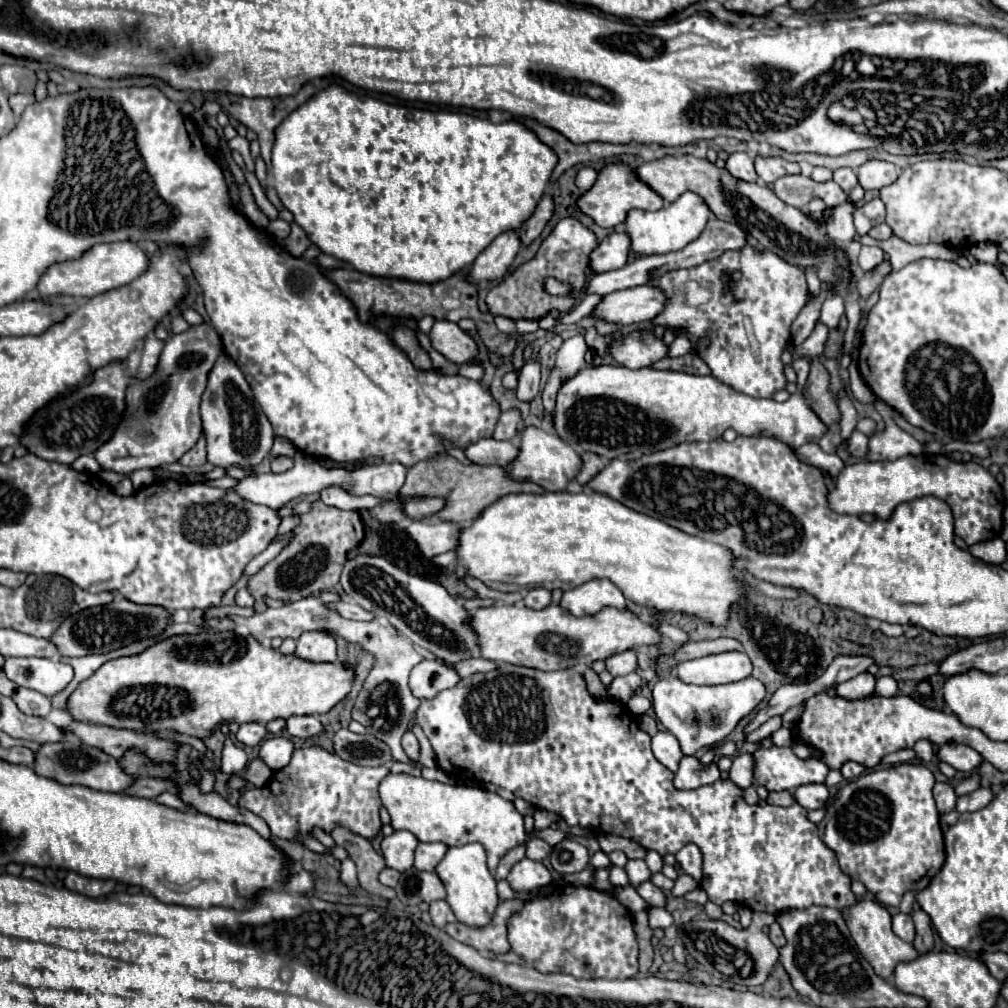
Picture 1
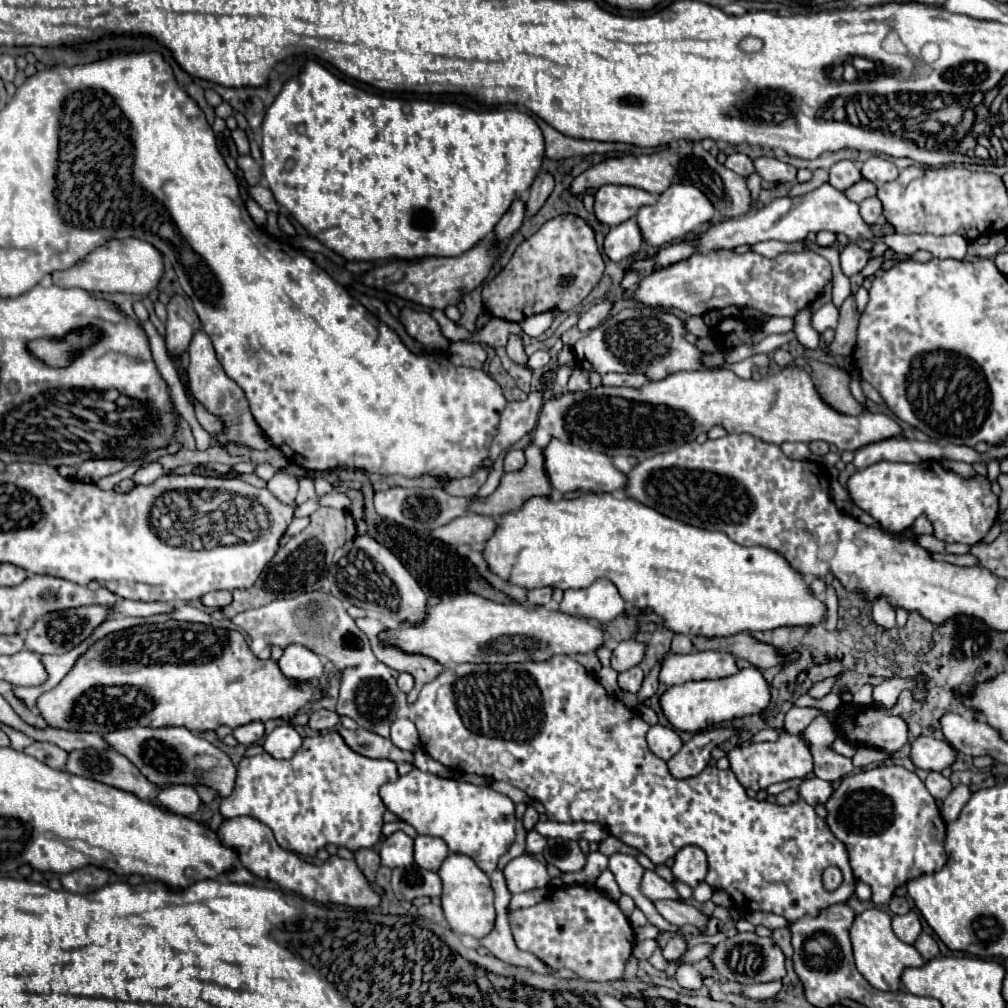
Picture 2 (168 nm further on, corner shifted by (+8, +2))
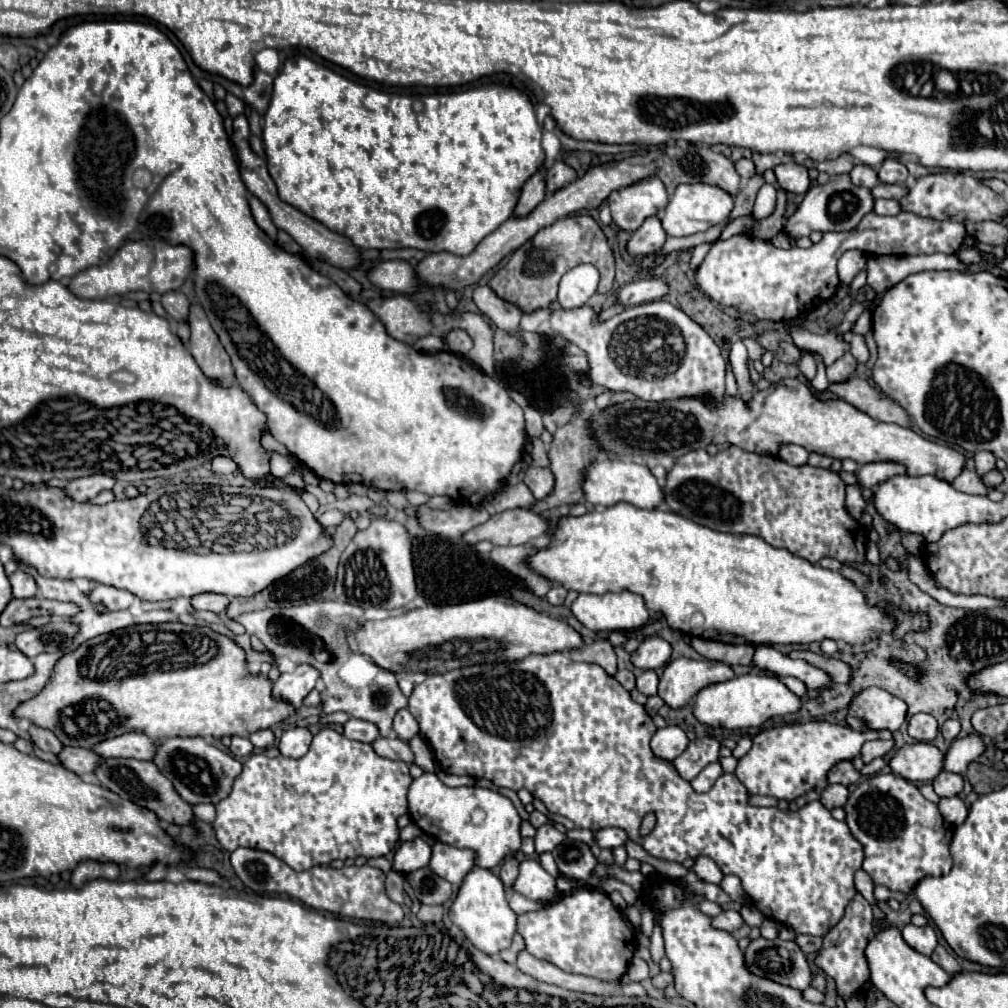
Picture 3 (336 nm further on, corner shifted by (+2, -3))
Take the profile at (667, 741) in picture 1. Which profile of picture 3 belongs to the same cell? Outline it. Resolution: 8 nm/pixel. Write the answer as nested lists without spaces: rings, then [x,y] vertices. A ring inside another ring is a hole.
[[[669,725],[663,729],[657,729],[651,739],[651,749],[657,757],[673,761],[677,755],[681,755],[689,745],[689,739],[681,727]]]

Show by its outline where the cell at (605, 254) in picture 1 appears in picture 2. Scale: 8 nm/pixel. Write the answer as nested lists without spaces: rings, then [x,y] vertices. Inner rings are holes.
[[[629,218],[627,222],[609,230],[609,234],[605,236],[605,242],[603,242],[603,254],[609,260],[619,262],[619,260],[633,256],[641,244],[643,244],[643,240],[641,240],[639,226],[637,226],[635,218]]]

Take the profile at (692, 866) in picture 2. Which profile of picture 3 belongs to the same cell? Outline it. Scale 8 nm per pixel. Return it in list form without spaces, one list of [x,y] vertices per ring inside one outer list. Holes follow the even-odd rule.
[[[697,857],[697,861],[695,861],[695,865],[691,867],[691,871],[697,873],[697,877],[703,879],[703,881],[707,881],[707,883],[721,883],[721,879],[723,879],[721,869],[719,869],[717,863],[715,863],[713,859],[709,859],[709,857]]]

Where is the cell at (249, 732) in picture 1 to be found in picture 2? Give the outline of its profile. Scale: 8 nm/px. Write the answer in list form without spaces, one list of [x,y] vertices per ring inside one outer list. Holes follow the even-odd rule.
[[[249,722],[249,724],[243,724],[243,726],[237,726],[233,730],[233,736],[237,738],[239,744],[245,744],[245,746],[251,746],[255,742],[259,742],[263,738],[263,722]]]

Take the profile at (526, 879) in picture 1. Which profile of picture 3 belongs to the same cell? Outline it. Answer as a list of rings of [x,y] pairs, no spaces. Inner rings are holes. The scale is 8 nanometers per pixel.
[[[525,859],[519,867],[519,877],[515,879],[515,891],[531,901],[549,901],[555,895],[555,877],[551,877],[539,861]]]

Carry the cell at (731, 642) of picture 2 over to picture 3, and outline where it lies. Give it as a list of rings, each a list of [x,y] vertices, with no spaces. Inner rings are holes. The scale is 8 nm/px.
[[[793,651],[789,657],[793,659],[805,659],[807,663],[827,671],[835,683],[851,683],[853,677],[853,667],[849,667],[849,663],[835,659],[835,657],[827,657],[827,655],[817,655],[813,651]]]

